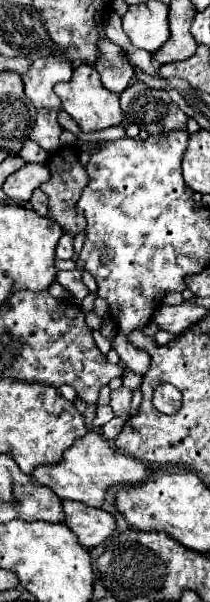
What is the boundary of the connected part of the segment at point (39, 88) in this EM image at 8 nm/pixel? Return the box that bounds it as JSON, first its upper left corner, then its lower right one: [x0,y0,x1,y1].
[23,57,73,109]

